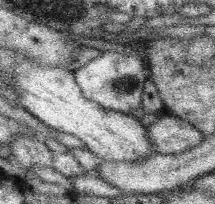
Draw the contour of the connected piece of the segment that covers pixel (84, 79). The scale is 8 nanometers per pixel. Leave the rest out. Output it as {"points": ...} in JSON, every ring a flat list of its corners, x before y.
{"points":[[132,45,132,49,131,53,126,54,120,46,117,46,114,51,107,50,85,66,73,70,83,96,103,108,128,115,131,110,141,108,141,98,145,90,143,84,149,78,149,72,143,67,146,61,143,58,142,45]]}

